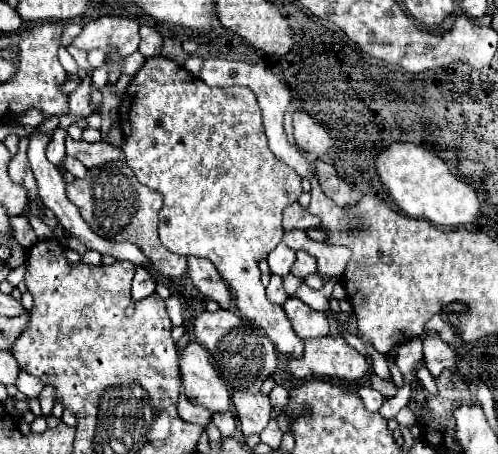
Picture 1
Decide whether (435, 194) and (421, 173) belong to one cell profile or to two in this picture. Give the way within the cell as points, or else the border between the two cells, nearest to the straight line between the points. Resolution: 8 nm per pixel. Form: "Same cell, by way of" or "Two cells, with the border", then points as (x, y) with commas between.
Same cell, by way of (424, 185)

